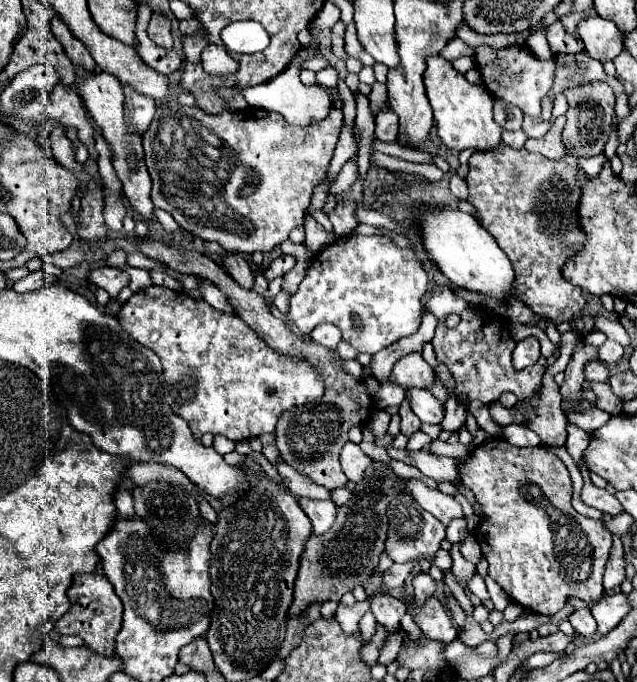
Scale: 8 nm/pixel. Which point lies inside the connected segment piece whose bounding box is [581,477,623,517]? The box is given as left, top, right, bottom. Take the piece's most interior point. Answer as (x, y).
(599, 498)

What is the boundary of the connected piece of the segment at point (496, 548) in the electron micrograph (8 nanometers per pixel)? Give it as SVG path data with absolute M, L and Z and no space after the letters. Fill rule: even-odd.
M489 437L485 443L481 443L479 447L475 447L471 451L471 455L459 463L459 483L467 489L473 491L475 499L483 505L483 519L475 531L475 539L479 541L481 545L481 551L483 551L483 557L489 561L489 575L501 585L501 589L509 595L511 601L519 603L521 607L529 607L533 613L539 613L539 615L555 615L569 597L577 597L577 599L583 599L585 603L597 603L603 595L603 573L605 573L605 565L609 561L609 555L611 555L611 547L613 547L613 541L611 541L611 533L603 527L601 521L595 521L595 519L589 519L585 515L579 515L573 507L571 507L571 477L569 477L569 471L565 467L565 463L553 453L549 451L547 447L543 445L537 445L537 447L515 447L511 445L509 441L505 441L505 437Z

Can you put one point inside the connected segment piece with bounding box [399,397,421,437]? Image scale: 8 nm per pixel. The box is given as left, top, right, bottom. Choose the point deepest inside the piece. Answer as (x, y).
(409, 423)

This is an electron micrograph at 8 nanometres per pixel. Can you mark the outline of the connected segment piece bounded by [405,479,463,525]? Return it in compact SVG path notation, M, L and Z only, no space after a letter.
M407 479L405 491L409 491L411 497L443 525L449 525L449 521L455 517L463 517L463 509L455 497L441 493L439 489L429 489L421 479Z

